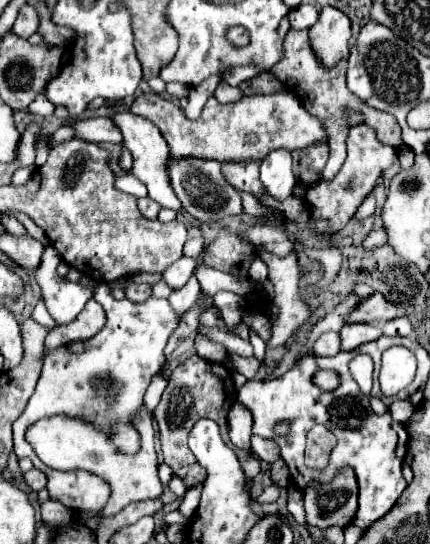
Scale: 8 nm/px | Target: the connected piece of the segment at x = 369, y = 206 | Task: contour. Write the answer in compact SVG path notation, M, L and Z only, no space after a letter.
M370 193L366 199L364 199L364 203L358 207L358 211L356 211L356 219L364 219L364 217L370 217L370 215L374 215L374 211L376 211L376 199L374 199L374 193Z

